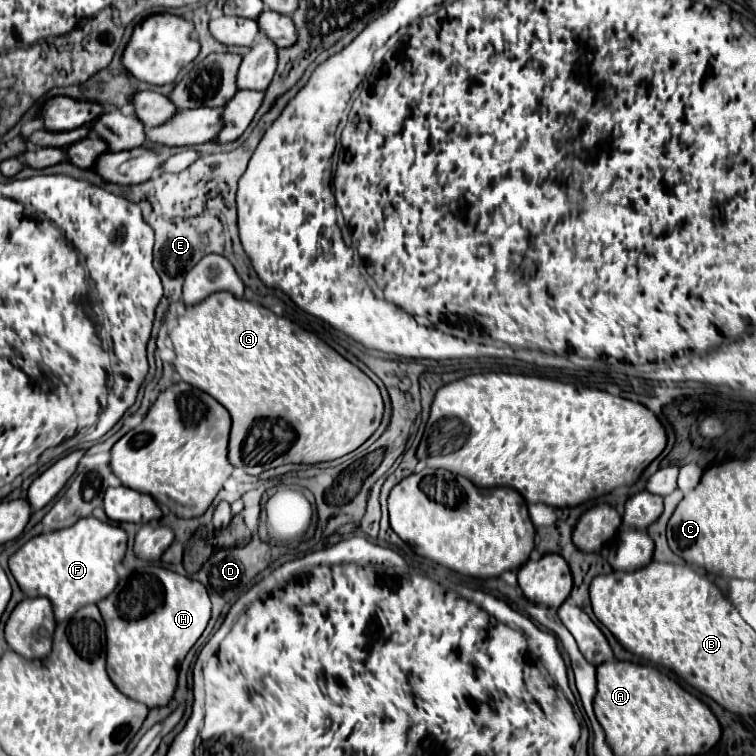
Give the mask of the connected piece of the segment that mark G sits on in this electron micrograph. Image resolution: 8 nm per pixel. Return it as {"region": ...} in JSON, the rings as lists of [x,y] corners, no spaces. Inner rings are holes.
{"region":[[[214,293],[208,299],[204,299],[202,303],[194,305],[194,307],[188,307],[186,313],[182,317],[178,317],[178,325],[170,331],[170,339],[172,339],[174,351],[176,351],[174,369],[180,373],[182,381],[186,381],[192,387],[198,387],[200,391],[204,391],[204,393],[212,395],[214,399],[218,399],[220,405],[224,405],[228,409],[228,413],[232,415],[228,459],[230,459],[230,463],[234,467],[244,469],[248,475],[260,475],[266,469],[272,469],[272,467],[278,467],[278,465],[286,465],[286,463],[306,463],[306,465],[312,465],[312,463],[324,463],[324,461],[340,459],[340,457],[352,453],[354,449],[358,449],[378,429],[378,425],[382,421],[384,401],[382,401],[378,385],[366,373],[362,373],[356,365],[346,361],[340,353],[336,353],[330,345],[326,345],[314,333],[302,329],[300,325],[296,325],[294,321],[290,321],[286,317],[274,315],[270,309],[266,309],[262,305],[254,305],[250,301],[236,299],[230,293]]]}

